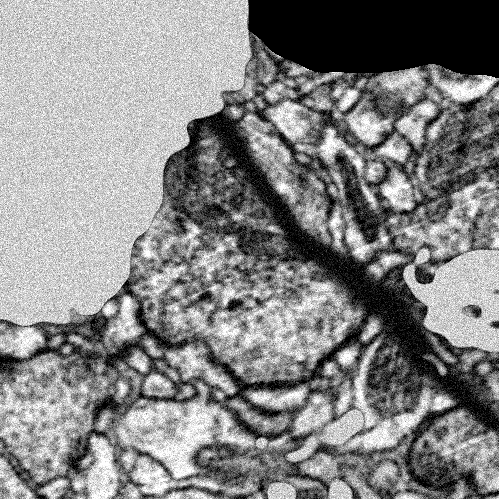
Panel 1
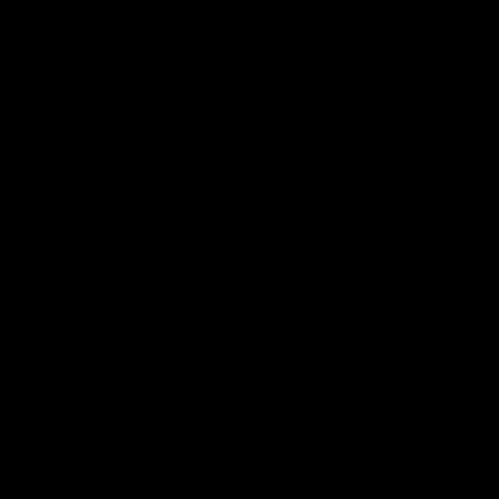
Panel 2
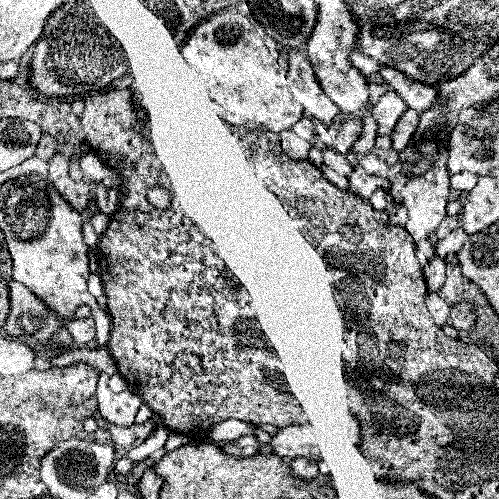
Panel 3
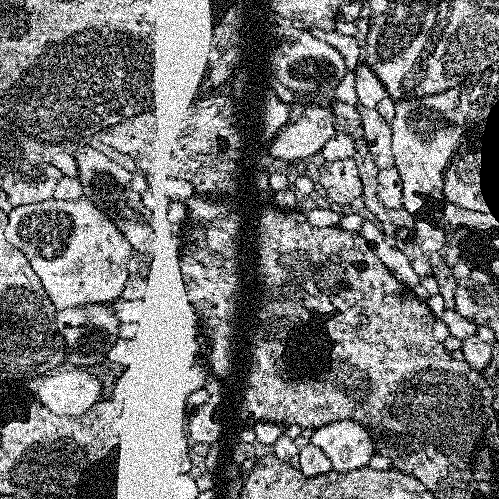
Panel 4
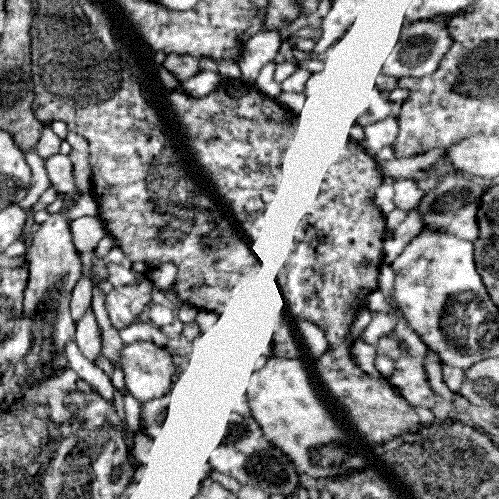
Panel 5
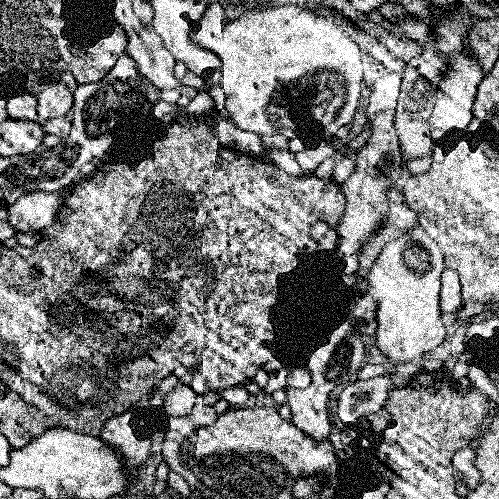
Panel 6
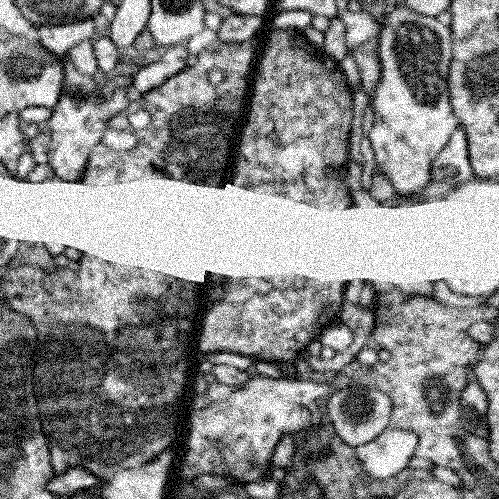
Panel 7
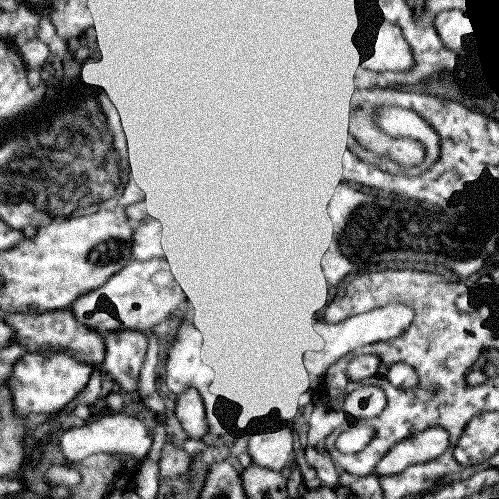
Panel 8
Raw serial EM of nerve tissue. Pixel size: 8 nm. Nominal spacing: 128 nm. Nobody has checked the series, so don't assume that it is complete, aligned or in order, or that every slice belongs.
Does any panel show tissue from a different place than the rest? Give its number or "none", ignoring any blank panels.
8

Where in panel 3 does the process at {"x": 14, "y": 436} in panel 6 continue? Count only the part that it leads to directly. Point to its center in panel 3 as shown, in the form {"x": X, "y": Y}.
{"x": 223, "y": 310}

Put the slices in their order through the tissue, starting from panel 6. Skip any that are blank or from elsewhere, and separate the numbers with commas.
6, 1, 7, 3, 5, 4

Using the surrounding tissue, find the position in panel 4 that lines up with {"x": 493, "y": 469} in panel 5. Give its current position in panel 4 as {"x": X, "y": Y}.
{"x": 25, "y": 96}

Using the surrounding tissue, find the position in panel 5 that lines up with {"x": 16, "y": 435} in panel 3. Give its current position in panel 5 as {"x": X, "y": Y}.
{"x": 480, "y": 74}

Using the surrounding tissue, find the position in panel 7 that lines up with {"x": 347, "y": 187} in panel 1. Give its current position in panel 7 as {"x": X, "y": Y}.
{"x": 129, "y": 84}

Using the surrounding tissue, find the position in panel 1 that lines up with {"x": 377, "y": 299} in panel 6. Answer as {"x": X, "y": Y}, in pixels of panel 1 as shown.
{"x": 167, "y": 407}

